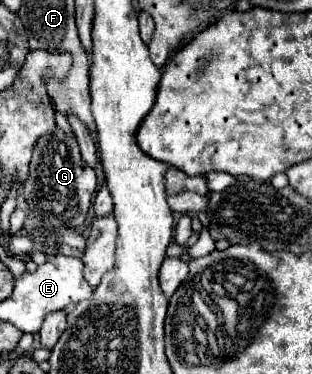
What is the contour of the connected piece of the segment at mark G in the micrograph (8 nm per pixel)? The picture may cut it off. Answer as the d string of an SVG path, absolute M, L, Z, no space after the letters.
M56 127L52 133L42 135L36 141L30 161L30 173L22 187L22 197L36 217L48 223L64 223L64 227L68 229L78 229L88 217L94 191L94 169L84 163L74 135L68 135L60 127Z

